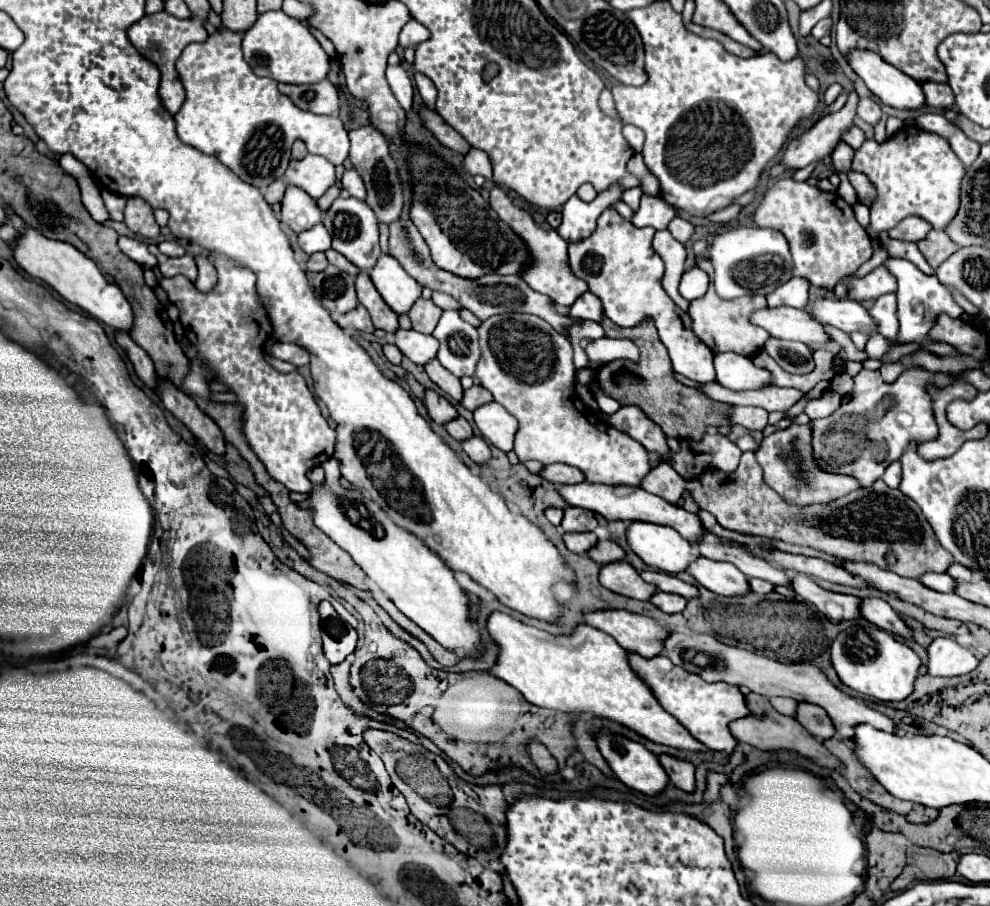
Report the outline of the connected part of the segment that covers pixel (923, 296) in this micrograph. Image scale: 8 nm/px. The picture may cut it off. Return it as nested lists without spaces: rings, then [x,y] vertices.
[[[887,259],[885,267],[897,277],[899,289],[897,289],[897,319],[901,325],[901,333],[897,343],[917,343],[931,353],[941,356],[958,356],[958,352],[951,345],[945,343],[933,343],[926,339],[929,329],[935,325],[935,319],[939,315],[949,315],[953,319],[957,319],[963,309],[953,301],[951,291],[947,287],[943,287],[939,283],[939,279],[935,279],[935,275],[925,275],[923,271],[919,271],[911,261],[905,259]]]

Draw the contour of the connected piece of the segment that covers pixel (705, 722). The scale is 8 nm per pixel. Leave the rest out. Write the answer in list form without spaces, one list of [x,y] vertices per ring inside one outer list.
[[[627,651],[627,657],[633,671],[653,691],[659,705],[665,707],[697,741],[701,741],[709,749],[717,749],[727,755],[733,751],[735,739],[729,733],[729,721],[745,717],[749,713],[745,707],[745,697],[739,691],[739,687],[721,681],[707,683],[699,675],[687,673],[683,667],[673,665],[665,655],[655,655],[655,659],[643,659],[641,655]]]

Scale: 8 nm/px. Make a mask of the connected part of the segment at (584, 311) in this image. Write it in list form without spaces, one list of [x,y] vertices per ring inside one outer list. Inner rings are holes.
[[[585,291],[575,303],[573,303],[573,307],[569,309],[569,315],[573,317],[573,319],[591,319],[591,321],[601,321],[601,313],[603,313],[603,305],[601,305],[601,301],[595,297],[595,295],[591,295],[589,291]]]

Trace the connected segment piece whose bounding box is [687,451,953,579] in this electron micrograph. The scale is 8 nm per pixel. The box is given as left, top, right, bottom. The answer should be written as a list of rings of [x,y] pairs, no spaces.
[[[747,451],[733,473],[705,471],[687,483],[693,501],[709,511],[719,525],[731,531],[775,537],[785,543],[813,547],[847,561],[875,563],[879,569],[915,577],[925,573],[945,573],[953,563],[951,555],[939,545],[919,507],[899,489],[891,489],[877,479],[873,487],[851,491],[849,495],[825,503],[797,507],[787,505],[771,487],[765,485],[755,453]]]

